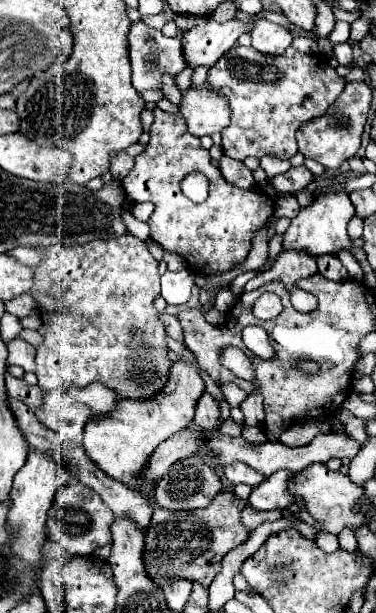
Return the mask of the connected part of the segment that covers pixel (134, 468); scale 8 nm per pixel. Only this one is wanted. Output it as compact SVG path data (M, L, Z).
M179 359L169 369L169 379L157 395L149 399L123 399L117 409L105 417L95 419L95 427L85 427L83 437L83 449L89 455L97 467L107 473L109 477L125 483L127 487L145 493L151 503L155 503L153 497L153 483L141 481L141 471L147 467L147 461L151 453L157 449L157 445L169 435L181 431L181 427L187 427L193 421L197 399L205 391L205 381L199 375L199 369L185 359Z

